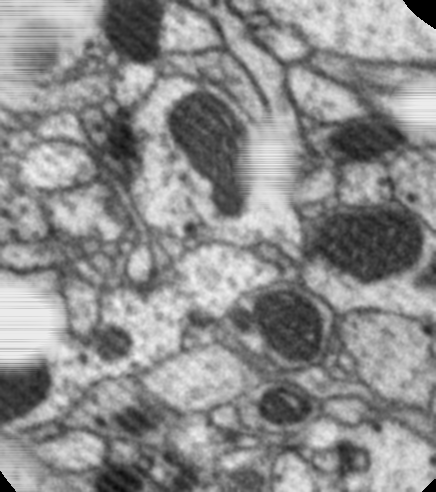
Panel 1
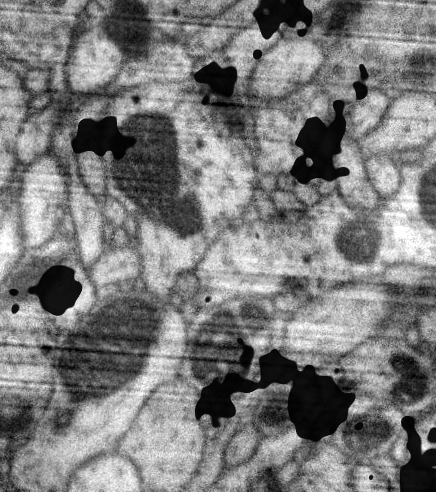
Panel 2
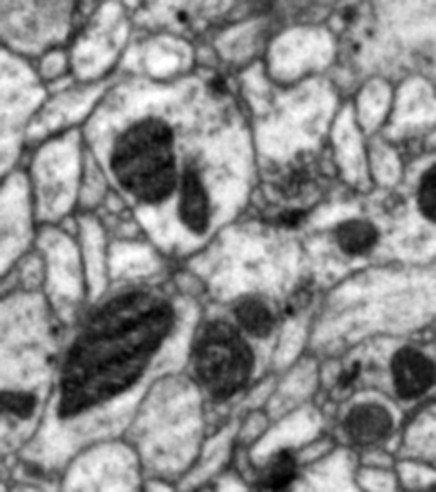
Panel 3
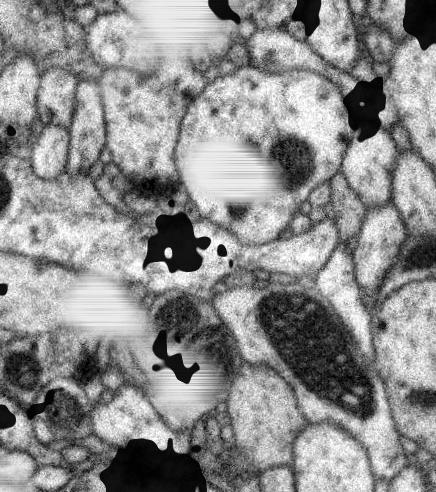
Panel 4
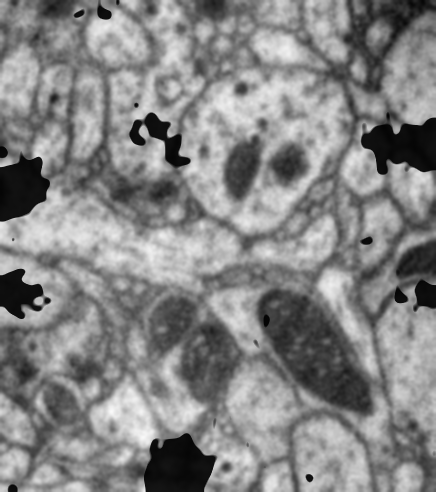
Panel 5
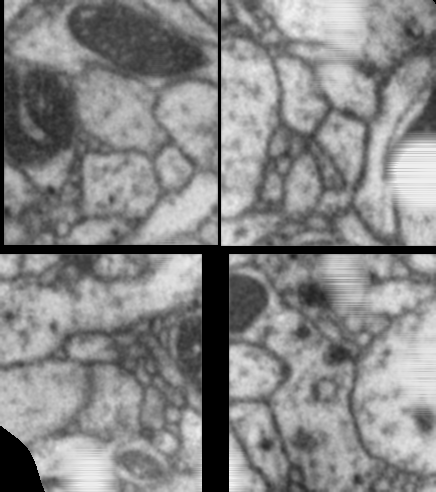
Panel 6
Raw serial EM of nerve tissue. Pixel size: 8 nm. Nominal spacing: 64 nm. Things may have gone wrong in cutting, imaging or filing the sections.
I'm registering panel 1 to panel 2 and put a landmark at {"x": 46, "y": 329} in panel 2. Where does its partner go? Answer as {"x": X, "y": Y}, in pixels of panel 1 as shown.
{"x": 399, "y": 187}

